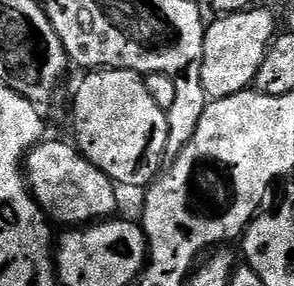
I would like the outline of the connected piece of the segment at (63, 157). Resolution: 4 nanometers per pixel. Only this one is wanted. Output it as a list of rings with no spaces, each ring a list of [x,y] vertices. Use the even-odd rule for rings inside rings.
[[[45,140],[37,144],[28,153],[26,177],[36,203],[53,223],[69,222],[69,227],[76,228],[81,224],[96,224],[115,215],[112,213],[116,210],[117,183],[86,160],[71,141]]]

